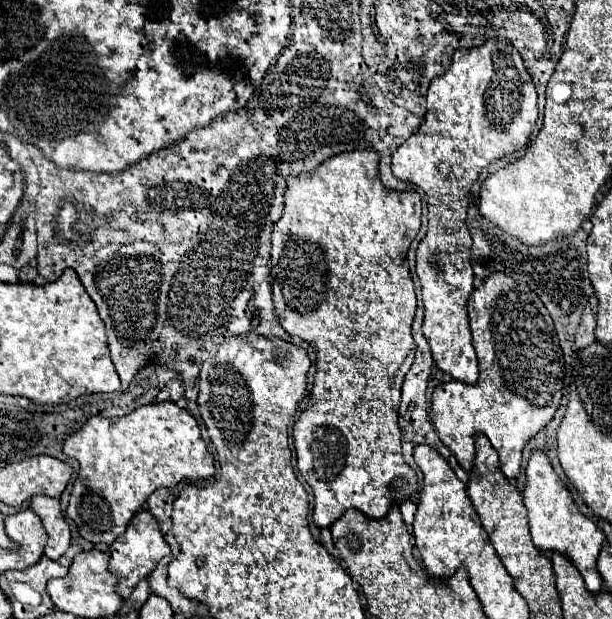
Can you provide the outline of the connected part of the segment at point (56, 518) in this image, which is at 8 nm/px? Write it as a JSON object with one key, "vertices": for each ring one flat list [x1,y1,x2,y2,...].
{"vertices":[[32,496,30,506,40,516,48,534,48,544,44,554,50,560,58,560,70,546,70,526,62,516,60,500,50,496]]}

